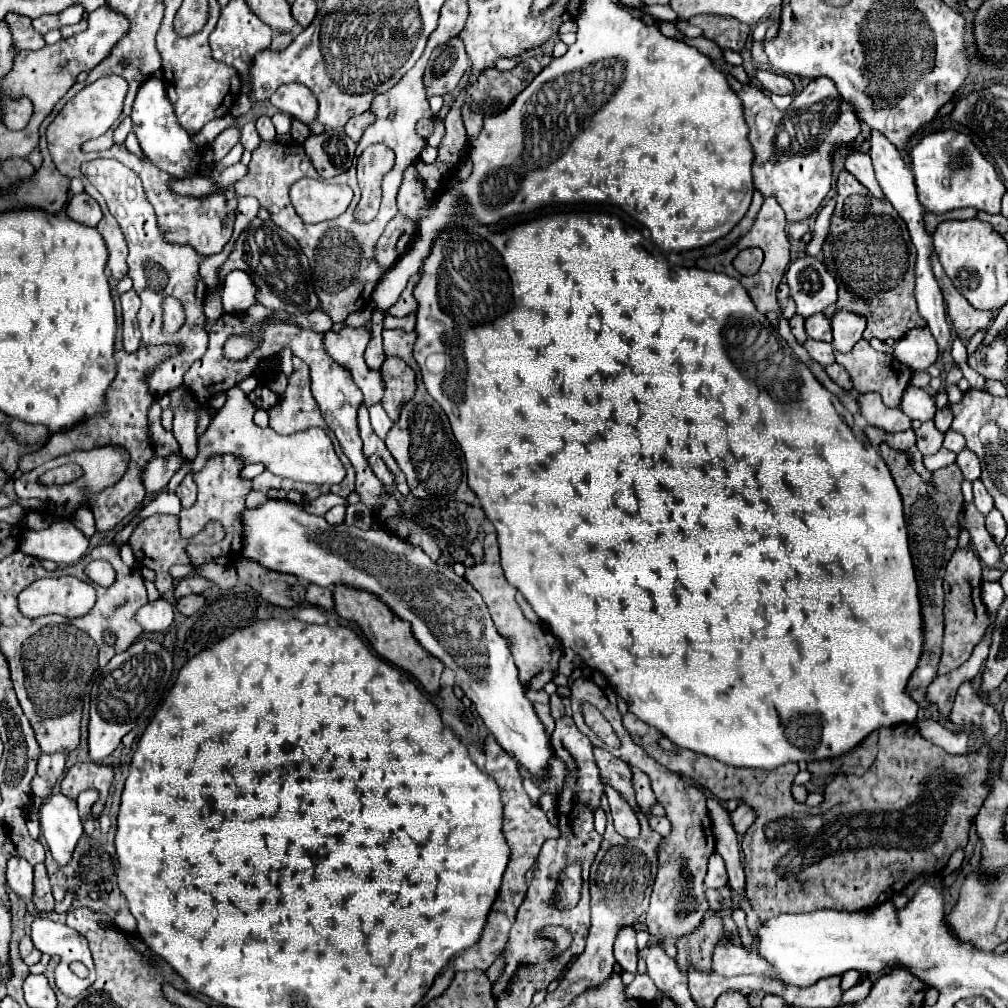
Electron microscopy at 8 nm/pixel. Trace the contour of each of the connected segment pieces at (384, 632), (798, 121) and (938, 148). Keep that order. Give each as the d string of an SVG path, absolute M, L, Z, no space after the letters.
M337 584L333 588L333 602L335 602L335 612L345 618L345 620L355 620L363 634L369 638L371 646L377 650L377 654L381 658L385 658L387 662L395 664L397 668L403 668L407 672L411 672L427 692L437 692L439 690L439 676L443 670L443 662L435 656L431 656L413 636L411 632L411 624L397 618L387 604L383 604L375 594L367 592L367 590L359 590L359 588L351 588L345 584Z
M727 74L727 82L741 98L745 120L751 128L749 140L755 152L755 188L763 198L777 198L789 222L811 218L831 190L831 152L835 150L837 142L855 140L861 132L859 118L853 112L851 104L841 98L835 82L827 76L811 80L809 86L799 92L793 98L791 106L783 112L777 110L771 104L769 96L759 88L751 84L739 84L731 74Z
M945 130L925 136L915 148L911 148L913 172L919 202L927 212L943 214L957 208L975 208L987 214L1001 212L1001 198L1007 192L997 168L981 154L967 134L957 130Z

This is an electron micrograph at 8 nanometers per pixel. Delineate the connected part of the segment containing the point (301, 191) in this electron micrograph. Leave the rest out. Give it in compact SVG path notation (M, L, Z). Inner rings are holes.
M301 178L293 184L291 204L305 222L323 222L343 214L353 198L353 190L343 184L325 184Z

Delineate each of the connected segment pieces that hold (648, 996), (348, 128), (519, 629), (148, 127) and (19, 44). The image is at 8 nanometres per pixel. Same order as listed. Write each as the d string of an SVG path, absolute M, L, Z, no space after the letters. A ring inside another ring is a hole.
M635 974L635 980L629 986L625 986L625 994L631 998L641 998L651 1002L657 998L657 988L647 974Z
M363 112L361 116L355 116L353 120L349 120L349 124L345 124L345 134L347 134L351 140L359 142L363 130L365 130L369 124L373 124L373 122L375 122L375 116L373 116L371 112Z
M487 534L483 538L483 544L485 544L485 562L475 564L473 568L467 568L465 578L469 576L471 586L483 596L483 600L485 600L485 604L489 608L489 614L491 614L491 618L495 622L495 628L503 636L507 636L507 638L513 640L511 652L513 652L513 658L515 658L515 666L519 670L521 684L527 686L527 688L539 690L539 688L543 688L557 674L557 662L559 662L559 658L551 656L553 650L551 650L551 646L549 646L543 630L537 624L529 622L523 616L519 604L515 602L517 588L505 580L505 574L503 574L503 568L501 568L501 560L499 560L499 544L497 544L495 534Z
M151 76L141 84L133 102L131 118L133 118L133 132L137 134L141 150L145 152L145 156L149 156L151 164L155 164L159 170L179 180L197 176L197 170L201 164L201 150L195 146L191 136L185 132L185 128L177 122L173 108L165 96L163 80L159 80L157 76Z
M7 16L5 18L11 34L13 34L13 48L15 50L37 50L37 48L43 48L45 42L43 42L43 36L39 32L33 30L31 26L31 20L29 18L21 18L21 16Z

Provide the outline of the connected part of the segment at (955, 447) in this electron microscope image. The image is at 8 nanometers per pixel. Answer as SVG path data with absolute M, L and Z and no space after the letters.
M947 430L945 432L945 442L943 442L943 448L959 454L963 448L965 448L965 438L959 434L959 432L953 432L953 430Z

